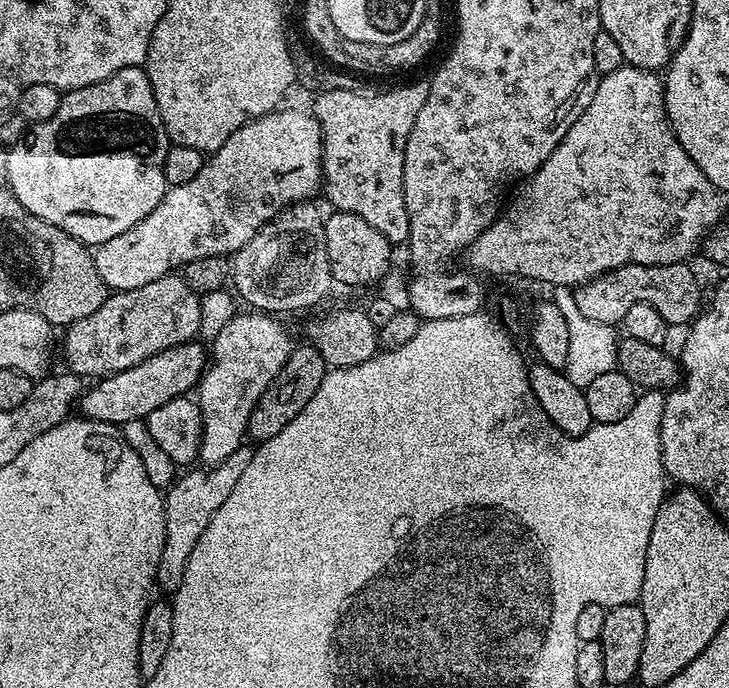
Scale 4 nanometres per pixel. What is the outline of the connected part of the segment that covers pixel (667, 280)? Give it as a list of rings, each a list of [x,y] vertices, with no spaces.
[[[687,263],[618,266],[613,272],[608,272],[605,276],[599,276],[590,282],[579,285],[571,293],[571,296],[573,295],[571,303],[583,317],[590,318],[593,322],[616,326],[623,321],[626,310],[630,310],[630,306],[634,306],[638,302],[646,302],[646,306],[654,306],[654,310],[658,310],[658,314],[662,314],[662,318],[668,325],[682,324],[688,326],[696,319],[702,308],[702,300],[700,304],[700,280],[688,267]]]

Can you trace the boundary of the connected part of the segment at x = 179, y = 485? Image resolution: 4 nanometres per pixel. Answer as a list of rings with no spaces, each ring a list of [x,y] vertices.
[[[242,446],[234,454],[230,454],[230,458],[226,458],[221,464],[211,465],[204,472],[192,472],[196,470],[188,470],[188,472],[179,477],[173,483],[172,487],[167,489],[164,496],[164,517],[166,518],[166,538],[162,546],[162,558],[158,562],[158,574],[156,582],[159,591],[168,592],[167,594],[175,594],[178,586],[182,586],[182,574],[186,574],[186,562],[190,562],[190,553],[194,551],[198,538],[202,538],[202,530],[206,530],[210,518],[214,518],[214,510],[218,510],[218,506],[222,506],[222,502],[226,502],[226,497],[230,495],[230,490],[234,490],[234,486],[238,482],[238,477],[246,470],[246,466],[250,463],[253,449],[248,446]]]

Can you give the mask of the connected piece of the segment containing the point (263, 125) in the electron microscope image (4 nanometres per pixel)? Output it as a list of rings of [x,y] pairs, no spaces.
[[[288,107],[268,112],[234,130],[234,134],[222,142],[217,152],[205,159],[202,170],[198,170],[190,182],[169,187],[162,202],[158,202],[158,206],[154,206],[154,210],[150,210],[142,222],[126,230],[126,234],[118,234],[118,238],[110,238],[110,242],[98,245],[94,255],[104,285],[112,292],[125,292],[146,286],[146,282],[154,282],[173,270],[183,269],[184,265],[198,258],[231,257],[283,208],[311,201],[312,195],[321,191],[324,179],[324,139],[320,133],[320,123],[311,111],[299,112],[296,108]]]

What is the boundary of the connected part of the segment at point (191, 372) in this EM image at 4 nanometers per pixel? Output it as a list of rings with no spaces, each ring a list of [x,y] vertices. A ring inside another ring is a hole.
[[[200,342],[179,344],[170,350],[162,350],[150,358],[146,358],[146,362],[138,362],[138,366],[130,366],[130,370],[122,370],[121,372],[116,372],[113,376],[97,379],[93,383],[96,385],[93,388],[91,385],[81,395],[78,405],[79,415],[90,420],[117,426],[122,426],[131,420],[144,420],[150,414],[150,410],[158,410],[158,406],[162,406],[162,402],[170,402],[179,396],[189,395],[199,385],[200,377],[203,376],[205,367],[206,348],[205,345],[203,348]]]

